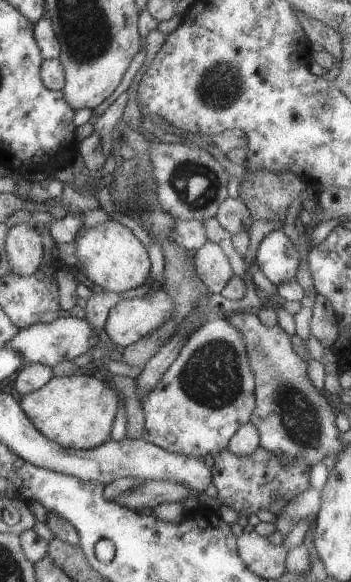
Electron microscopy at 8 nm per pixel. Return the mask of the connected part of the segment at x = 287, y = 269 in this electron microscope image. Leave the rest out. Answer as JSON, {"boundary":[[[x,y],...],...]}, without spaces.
{"boundary":[[[282,229],[272,231],[263,238],[255,258],[260,270],[274,286],[297,278],[299,252]]]}

